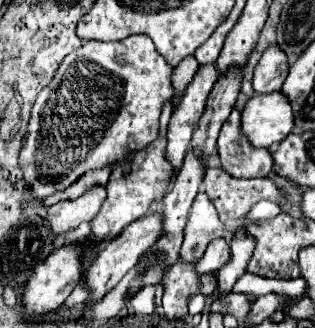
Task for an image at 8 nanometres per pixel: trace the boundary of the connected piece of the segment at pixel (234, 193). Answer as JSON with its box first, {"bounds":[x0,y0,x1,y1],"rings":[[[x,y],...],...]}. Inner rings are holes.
{"bounds":[204,169,282,221],"rings":[[[208,169],[204,177],[204,191],[214,203],[222,221],[244,219],[248,211],[260,201],[278,201],[282,191],[268,179],[236,179],[222,169]]]}

